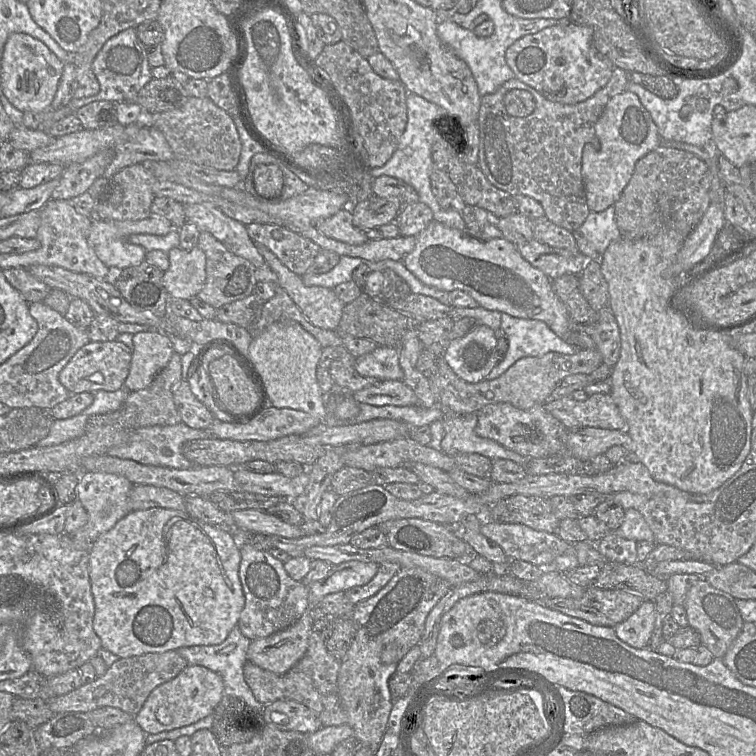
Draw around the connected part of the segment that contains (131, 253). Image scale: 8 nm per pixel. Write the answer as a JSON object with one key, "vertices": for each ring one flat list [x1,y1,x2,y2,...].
{"vertices":[[151,215,149,218,138,221,101,220,92,218,87,241,105,266,111,271,120,271,131,266,137,266,145,260,146,250,142,246,129,243,128,237,130,235,151,234,164,236,174,229,176,229,176,227,169,220,156,215]]}

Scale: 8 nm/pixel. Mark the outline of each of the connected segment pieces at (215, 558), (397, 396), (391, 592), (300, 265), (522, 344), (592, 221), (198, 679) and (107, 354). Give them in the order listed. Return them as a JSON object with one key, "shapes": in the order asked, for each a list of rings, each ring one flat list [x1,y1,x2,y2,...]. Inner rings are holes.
{"shapes":[[[154,507,146,510,130,511,110,530,100,535,89,551,89,578,95,605,93,629,101,640,102,649,120,658,128,658,147,653,163,653,182,647,221,644,231,630,238,625,245,605,245,596,239,578,241,545,227,528,229,526,217,527,207,524,193,518,187,512]],[[381,380,377,384,354,392,354,399,358,403,373,406,415,406,418,399,414,391,399,380]],[[422,568,400,569,385,587,355,605,351,613,355,636,341,662,338,693,354,737,374,752,378,750,387,730,394,703,389,679,396,673,398,663,408,651,420,643,429,613,451,588,449,582],[387,644,398,646,396,662,391,664,381,661,381,652]],[[249,224,249,236,267,246,292,272,304,276,322,248,297,233,275,224]],[[501,314,501,330,508,340,504,359,487,375,487,381,498,378,515,362,525,357,543,356,550,352,574,355,577,348,558,337,544,322]],[[614,206,602,212,590,211,578,231,595,248,599,256,602,256,612,242,621,238,615,222]],[[187,665,175,678,156,687,133,720,146,734,189,726,211,715,224,695,221,676,203,666]],[[119,341,89,342,76,351,59,373,60,383,71,393,117,391,124,388,130,372,132,351]]]}

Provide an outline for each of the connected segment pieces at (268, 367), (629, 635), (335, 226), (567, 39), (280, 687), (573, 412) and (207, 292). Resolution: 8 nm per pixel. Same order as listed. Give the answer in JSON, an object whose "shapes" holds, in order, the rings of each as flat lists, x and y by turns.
{"shapes":[[[292,320,275,322,267,327,259,336,253,337,249,346,248,358,263,379,272,407,300,410,325,422,326,396,322,393,316,376,322,350,323,347,319,341,298,322]],[[644,600,640,607,626,620,614,627,617,637,634,648,649,645,656,620,655,603]],[[349,207,341,209,329,218,318,220,314,225,325,236,350,245,361,245,369,241,366,232,354,226]],[[568,19,519,38,508,47,505,59,517,79,546,99,564,104,576,104,590,98,607,84,615,68,611,60,595,48,592,27]],[[247,661,243,667,244,679,255,699,267,705,277,700,286,699,283,678,280,675,264,670]],[[610,393,593,394,583,401,571,396,549,399,544,406,566,429,596,427,626,430,627,427]],[[200,232,198,245,206,256,206,280,198,297,203,302,219,309,223,305,248,297,257,283,256,267,240,256,229,251,220,241,208,232]]]}

